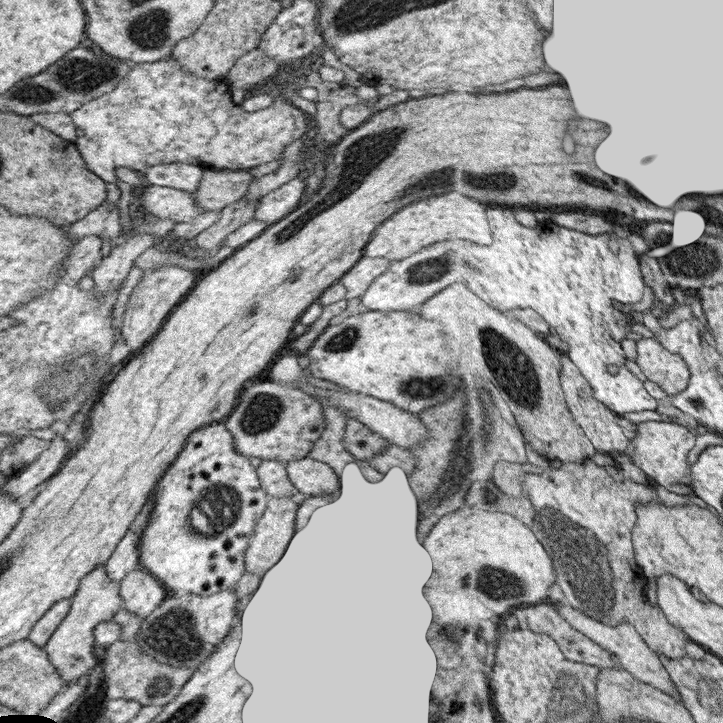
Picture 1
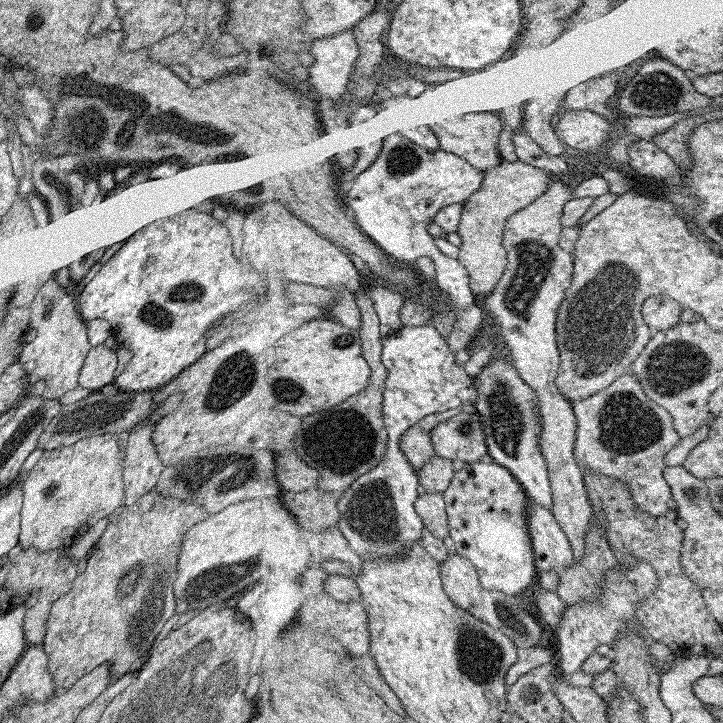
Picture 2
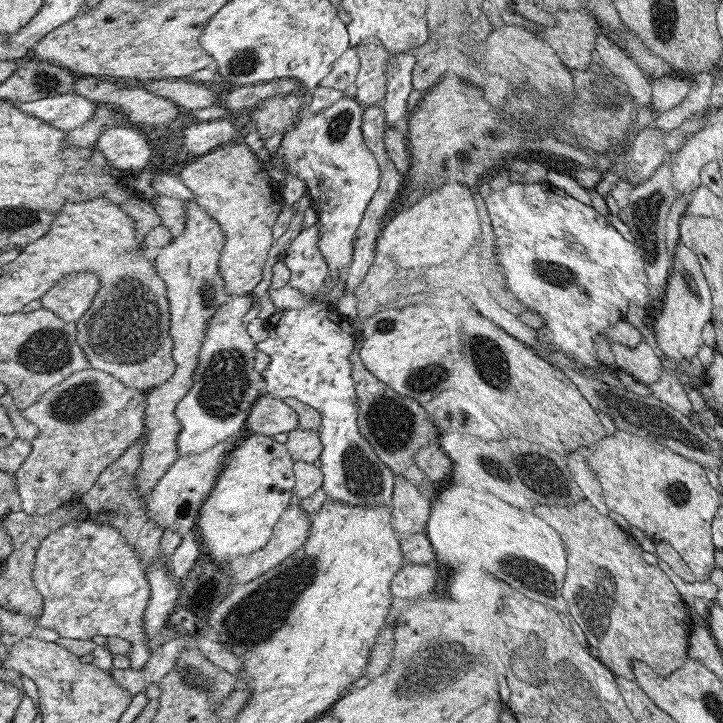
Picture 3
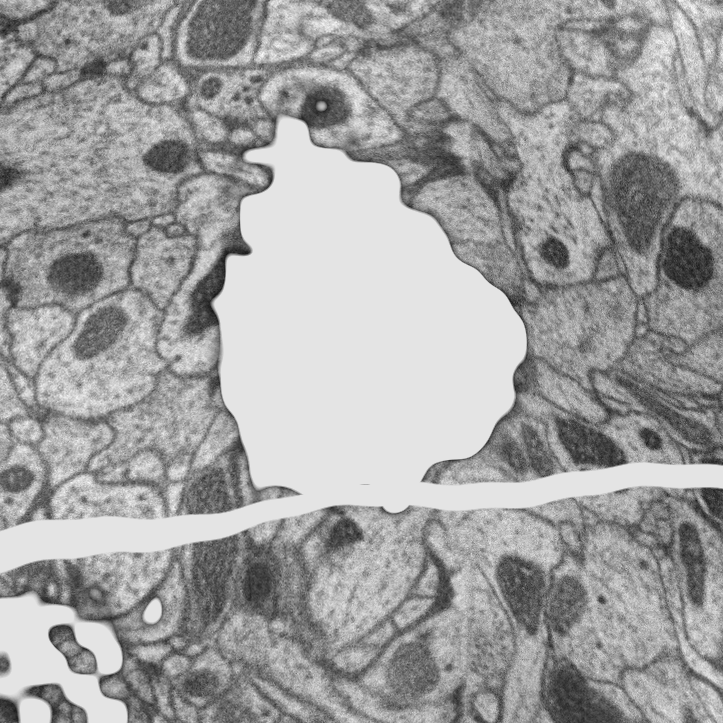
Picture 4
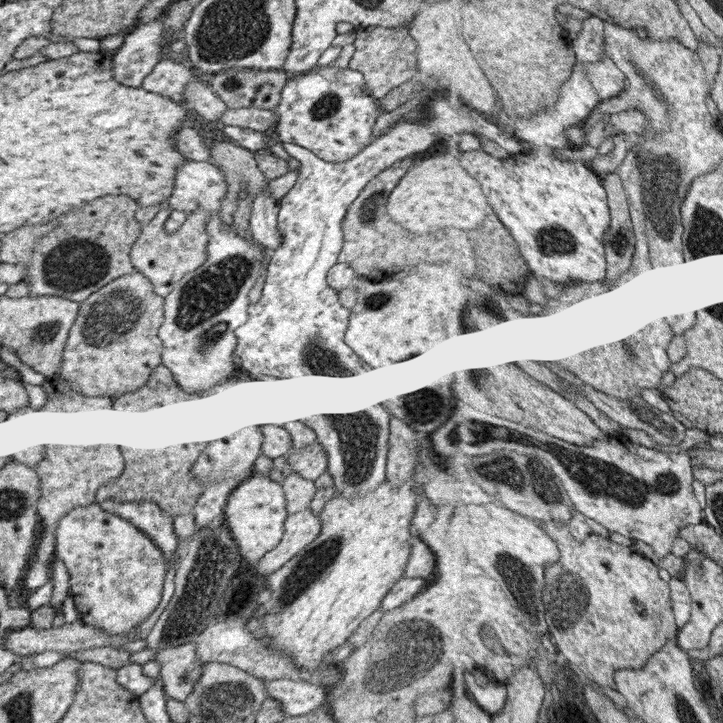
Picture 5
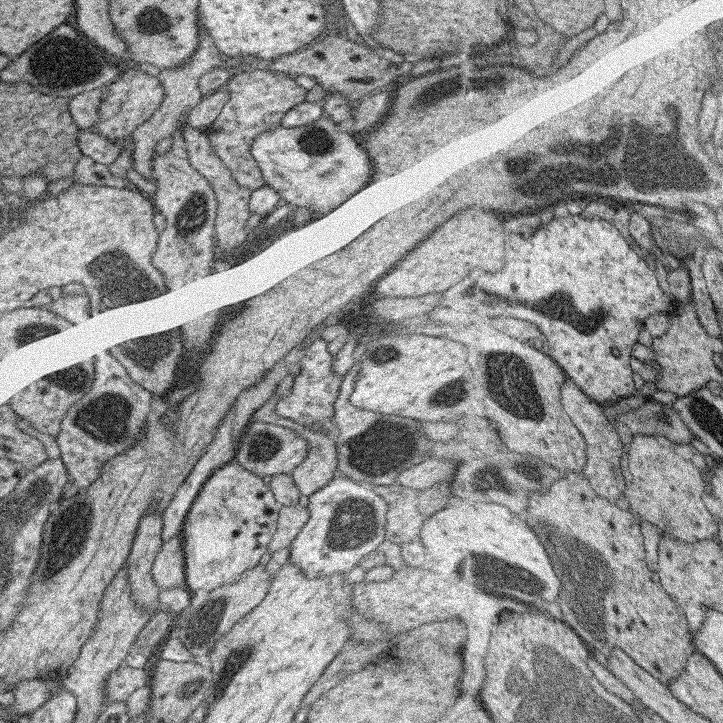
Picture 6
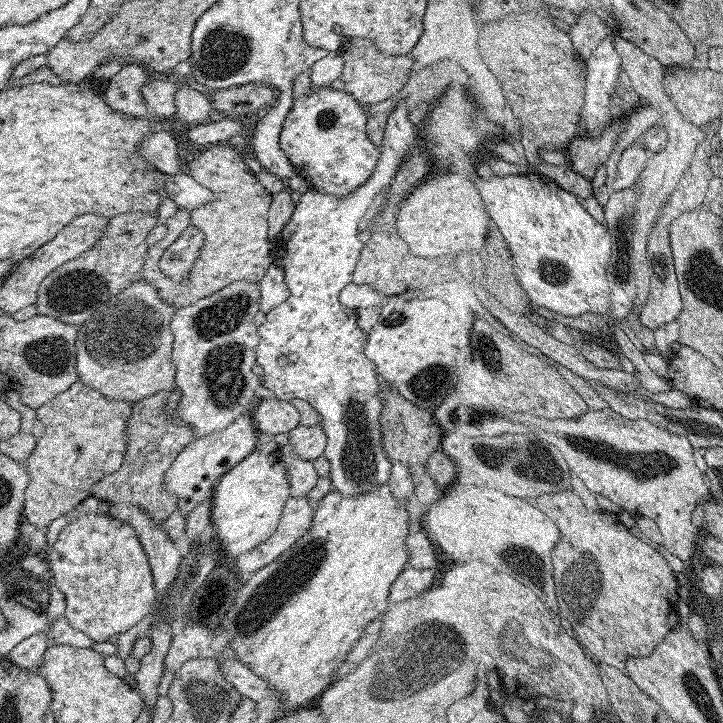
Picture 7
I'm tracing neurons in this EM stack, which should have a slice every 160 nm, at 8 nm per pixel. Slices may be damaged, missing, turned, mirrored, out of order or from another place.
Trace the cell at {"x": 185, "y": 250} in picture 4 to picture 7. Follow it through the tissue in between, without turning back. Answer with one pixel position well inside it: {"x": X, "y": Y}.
{"x": 236, "y": 250}

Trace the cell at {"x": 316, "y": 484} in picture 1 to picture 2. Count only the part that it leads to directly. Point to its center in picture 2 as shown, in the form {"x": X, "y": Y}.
{"x": 416, "y": 446}

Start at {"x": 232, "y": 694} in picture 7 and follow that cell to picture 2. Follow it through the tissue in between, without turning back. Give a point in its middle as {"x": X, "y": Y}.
{"x": 532, "y": 695}

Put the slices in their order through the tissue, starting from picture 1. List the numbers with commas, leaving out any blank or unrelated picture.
1, 6, 2, 3, 7, 5, 4

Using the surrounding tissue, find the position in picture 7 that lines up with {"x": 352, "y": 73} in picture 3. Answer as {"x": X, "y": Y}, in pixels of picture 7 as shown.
{"x": 336, "y": 73}

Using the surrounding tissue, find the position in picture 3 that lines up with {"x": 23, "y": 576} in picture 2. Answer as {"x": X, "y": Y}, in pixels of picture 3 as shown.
{"x": 712, "y": 571}

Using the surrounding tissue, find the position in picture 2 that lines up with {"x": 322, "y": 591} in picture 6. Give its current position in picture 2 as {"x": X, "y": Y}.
{"x": 404, "y": 608}

